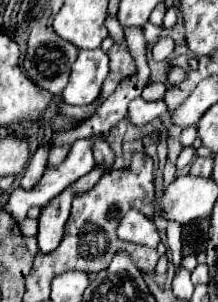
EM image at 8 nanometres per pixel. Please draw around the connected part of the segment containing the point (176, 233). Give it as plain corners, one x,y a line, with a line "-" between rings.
168,221
168,245
170,245
170,259
174,263
174,267
178,267
182,263
182,241
180,241
180,231
182,227
176,227
174,221

